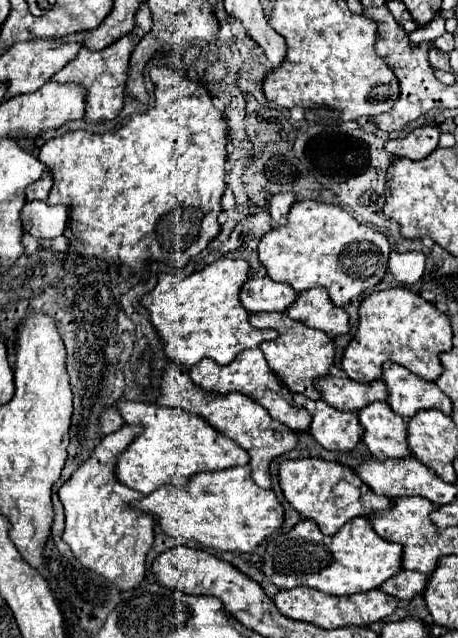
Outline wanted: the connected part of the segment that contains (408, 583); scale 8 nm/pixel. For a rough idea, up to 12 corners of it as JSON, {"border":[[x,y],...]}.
{"border":[[401,570],[379,588],[411,600],[423,592],[427,576]]}

